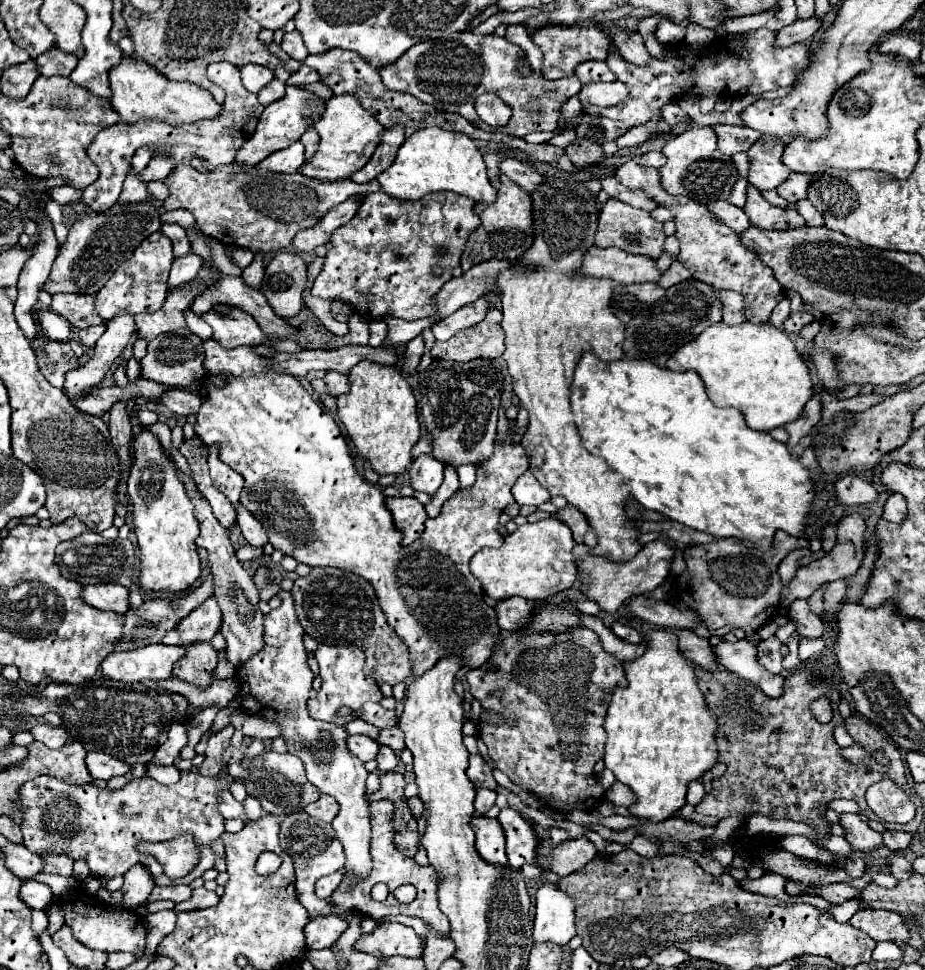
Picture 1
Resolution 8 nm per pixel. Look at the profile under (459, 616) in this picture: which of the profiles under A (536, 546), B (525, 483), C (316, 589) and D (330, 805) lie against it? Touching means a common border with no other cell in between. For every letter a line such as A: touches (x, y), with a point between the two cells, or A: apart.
A: touches (471, 558)
B: touches (515, 482)
C: touches (379, 607)
D: apart

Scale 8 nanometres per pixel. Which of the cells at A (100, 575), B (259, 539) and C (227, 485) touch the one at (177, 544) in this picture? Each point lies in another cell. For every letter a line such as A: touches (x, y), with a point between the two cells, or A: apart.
A: touches (137, 572)
B: apart
C: apart

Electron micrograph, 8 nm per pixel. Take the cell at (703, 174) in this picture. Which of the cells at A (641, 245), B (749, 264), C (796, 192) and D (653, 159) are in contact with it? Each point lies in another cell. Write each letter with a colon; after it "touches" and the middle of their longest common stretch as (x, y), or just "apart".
A: apart
B: touches (677, 194)
C: apart
D: touches (666, 159)

